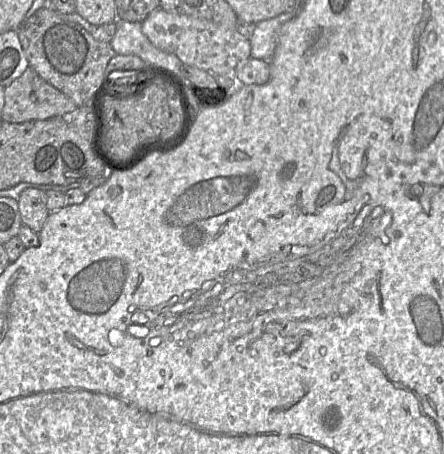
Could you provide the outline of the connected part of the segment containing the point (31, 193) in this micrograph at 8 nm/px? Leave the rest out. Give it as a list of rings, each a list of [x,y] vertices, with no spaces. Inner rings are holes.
[[[36,188],[24,189],[17,203],[22,224],[39,233],[50,213],[47,208],[47,192]]]

